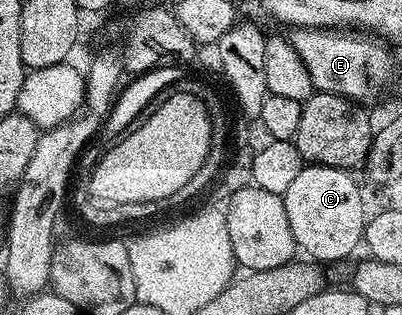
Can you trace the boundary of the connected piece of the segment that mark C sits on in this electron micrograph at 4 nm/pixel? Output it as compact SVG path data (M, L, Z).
M306 165L282 196L295 248L319 264L338 263L363 246L368 210L362 204L362 191L352 176L350 171L335 167Z

